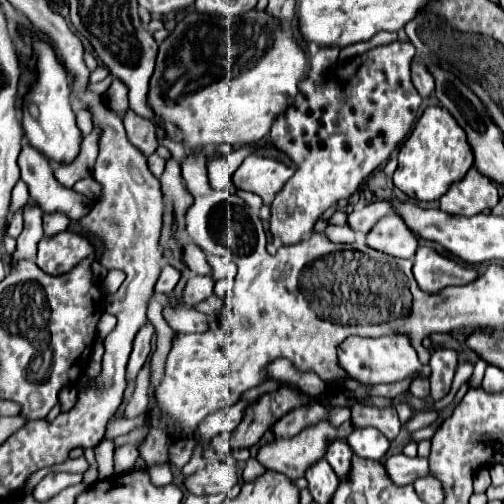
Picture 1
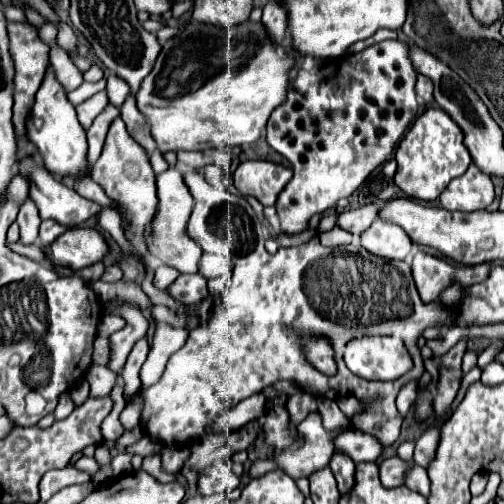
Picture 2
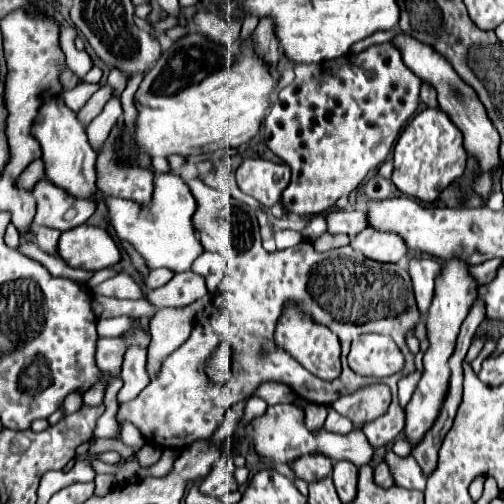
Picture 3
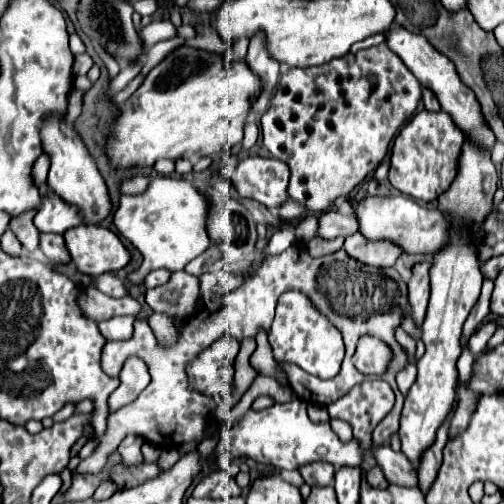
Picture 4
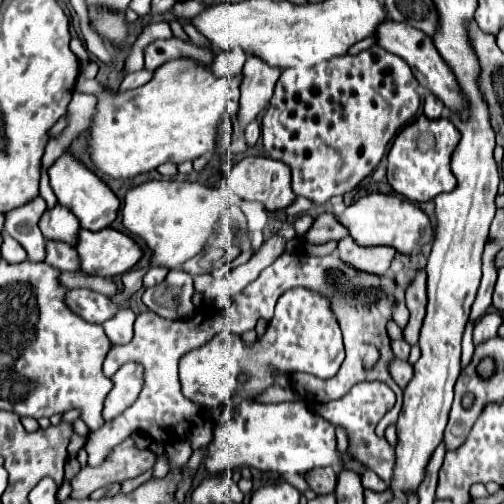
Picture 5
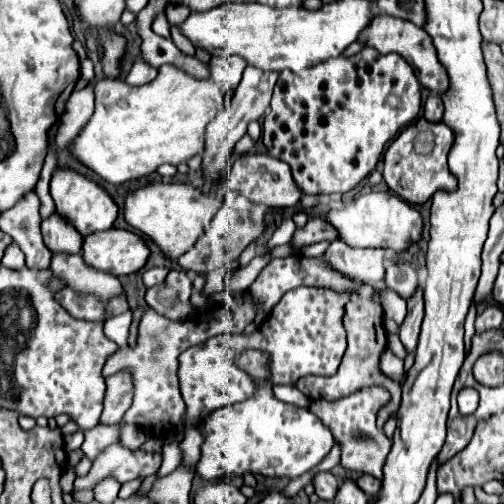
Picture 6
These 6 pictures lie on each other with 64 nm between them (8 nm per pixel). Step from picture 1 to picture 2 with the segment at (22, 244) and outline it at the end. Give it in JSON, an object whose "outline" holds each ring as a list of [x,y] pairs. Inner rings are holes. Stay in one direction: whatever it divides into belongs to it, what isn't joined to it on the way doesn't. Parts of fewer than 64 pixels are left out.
{"outline":[[[28,198],[20,204],[16,222],[20,226],[20,242],[22,244],[32,244],[38,238],[38,226],[40,226],[40,216],[36,204]]]}

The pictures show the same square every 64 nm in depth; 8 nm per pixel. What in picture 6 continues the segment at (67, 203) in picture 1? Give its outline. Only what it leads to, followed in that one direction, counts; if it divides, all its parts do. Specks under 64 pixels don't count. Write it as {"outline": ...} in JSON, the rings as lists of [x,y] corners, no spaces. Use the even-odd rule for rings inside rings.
{"outline":[[[52,214],[46,218],[40,226],[44,244],[50,252],[64,252],[64,254],[78,254],[82,250],[82,240],[76,234],[76,230],[62,220],[58,214]]]}

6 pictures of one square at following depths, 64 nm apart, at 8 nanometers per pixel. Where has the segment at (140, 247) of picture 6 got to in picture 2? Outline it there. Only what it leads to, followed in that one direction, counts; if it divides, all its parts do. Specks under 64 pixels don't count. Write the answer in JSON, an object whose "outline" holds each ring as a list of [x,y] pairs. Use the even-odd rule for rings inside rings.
{"outline":[[[68,228],[48,248],[48,256],[58,266],[80,270],[102,262],[110,252],[106,238],[94,228]]]}

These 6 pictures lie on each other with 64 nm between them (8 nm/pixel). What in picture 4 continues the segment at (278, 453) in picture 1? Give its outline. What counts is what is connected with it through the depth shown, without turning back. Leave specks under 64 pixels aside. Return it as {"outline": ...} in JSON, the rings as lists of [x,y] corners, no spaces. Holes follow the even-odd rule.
{"outline":[[[308,404],[307,407],[308,416],[310,416],[312,422],[326,422],[330,419],[326,406],[320,404]],[[306,464],[304,468],[300,468],[300,474],[304,476],[308,486],[332,486],[334,482],[334,468],[332,464]]]}

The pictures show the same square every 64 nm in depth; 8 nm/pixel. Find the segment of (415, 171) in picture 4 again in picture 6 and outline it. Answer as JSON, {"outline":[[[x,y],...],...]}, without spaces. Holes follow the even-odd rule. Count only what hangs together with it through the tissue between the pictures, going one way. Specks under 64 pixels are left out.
{"outline":[[[420,120],[418,124],[410,126],[410,130],[398,136],[400,144],[390,144],[384,152],[384,182],[390,190],[394,190],[400,198],[408,200],[410,204],[424,204],[436,190],[454,190],[456,178],[452,178],[446,156],[452,148],[452,134],[446,124],[430,124]],[[428,132],[428,148],[425,147],[424,133]]]}

